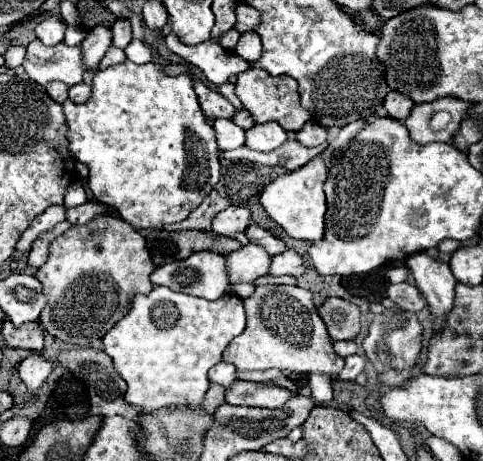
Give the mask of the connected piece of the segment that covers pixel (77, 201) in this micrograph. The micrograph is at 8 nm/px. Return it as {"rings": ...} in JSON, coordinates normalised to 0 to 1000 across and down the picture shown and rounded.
{"rings":[[[159,393],[155,401],[143,406],[139,423],[135,423],[135,449],[159,449],[159,445],[172,445],[180,436],[180,423],[176,423],[176,410],[172,401]]]}

